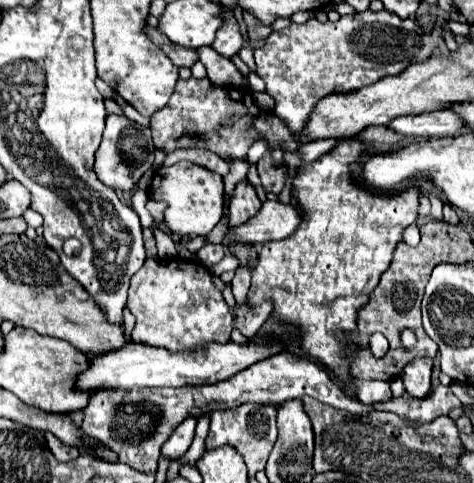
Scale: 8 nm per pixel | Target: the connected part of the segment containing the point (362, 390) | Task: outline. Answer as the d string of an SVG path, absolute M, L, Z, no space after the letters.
M354 380L356 384L356 394L358 394L358 400L372 406L372 404L378 404L378 402L386 402L392 398L392 390L390 390L390 384L388 382L382 382L382 380Z

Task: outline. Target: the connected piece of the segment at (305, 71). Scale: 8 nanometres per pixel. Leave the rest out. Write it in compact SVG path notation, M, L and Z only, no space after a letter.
M380 10L380 12L356 12L346 14L338 22L326 22L320 24L316 18L306 20L304 24L290 24L284 30L274 30L266 38L266 42L254 50L256 58L256 72L266 82L266 92L276 100L276 116L282 116L284 122L292 128L292 132L300 132L304 128L304 120L308 118L308 112L312 112L312 104L320 100L320 96L326 96L328 92L354 92L356 88L364 88L368 84L374 84L376 80L392 74L400 74L414 62L428 60L432 52L444 44L442 38L442 26L436 24L432 34L426 34L412 18L398 18L392 12Z

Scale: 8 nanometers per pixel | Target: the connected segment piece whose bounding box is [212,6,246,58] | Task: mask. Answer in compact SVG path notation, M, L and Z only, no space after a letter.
M222 6L222 10L224 10L224 16L222 16L224 20L222 20L222 26L216 32L216 40L214 40L212 48L216 52L220 52L222 56L230 58L230 56L238 54L238 50L244 46L246 40L244 40L242 32L240 32L238 20L234 18L234 12L230 8L226 8L226 6Z

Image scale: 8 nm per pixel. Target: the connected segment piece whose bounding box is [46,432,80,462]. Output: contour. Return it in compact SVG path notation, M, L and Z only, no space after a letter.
M46 432L46 442L48 442L48 448L52 450L52 454L56 456L56 460L64 460L64 462L68 462L68 460L76 460L78 456L80 456L80 450L76 448L76 446L68 446L68 444L62 444L54 434L50 434L50 432Z

